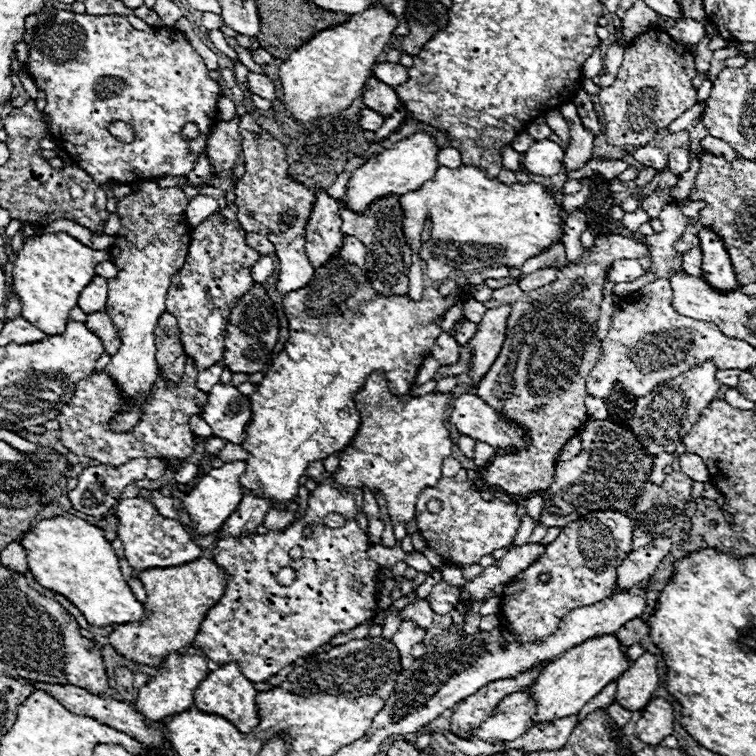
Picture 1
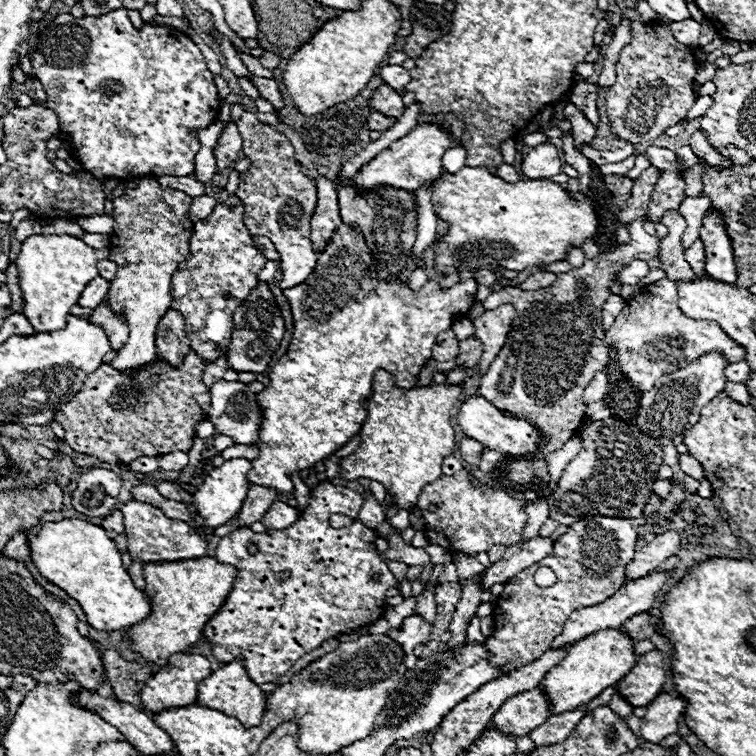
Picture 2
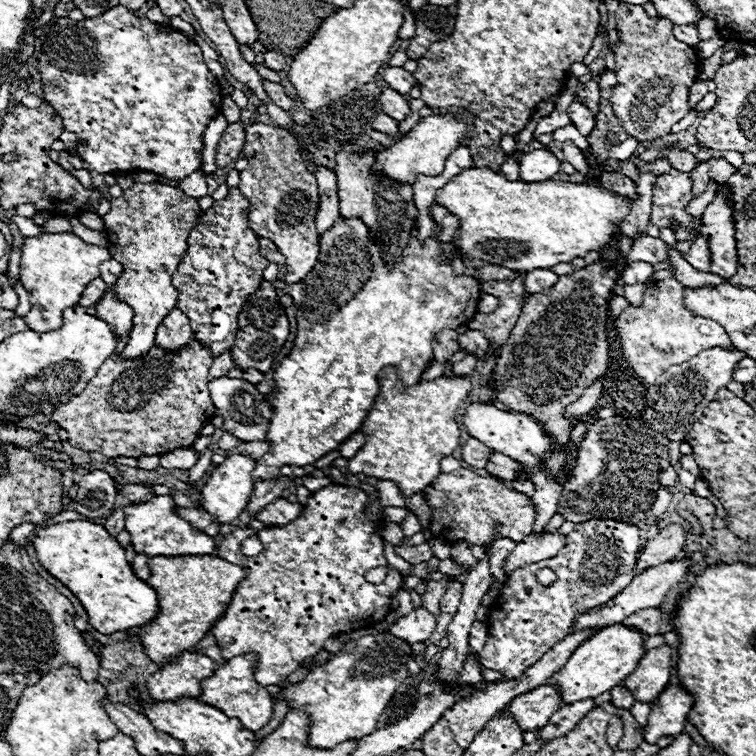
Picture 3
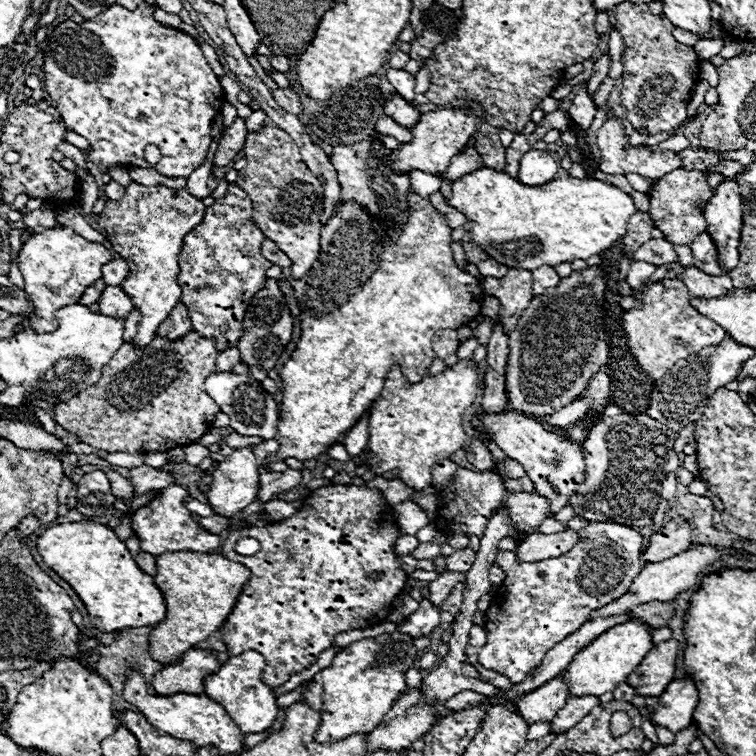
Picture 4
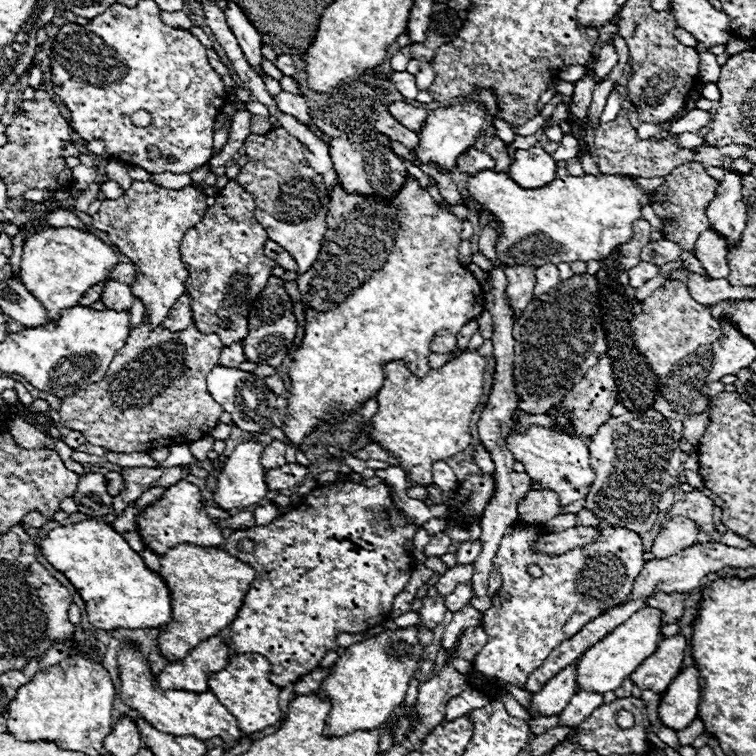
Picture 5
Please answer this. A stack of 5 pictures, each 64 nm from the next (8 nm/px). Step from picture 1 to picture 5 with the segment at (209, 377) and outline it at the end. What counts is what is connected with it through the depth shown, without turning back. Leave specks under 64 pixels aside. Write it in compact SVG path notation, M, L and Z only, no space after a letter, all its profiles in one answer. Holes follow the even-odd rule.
M242 342L238 344L230 344L224 348L224 352L220 354L220 364L228 364L228 366L238 366L246 360L246 354L244 354L244 346Z

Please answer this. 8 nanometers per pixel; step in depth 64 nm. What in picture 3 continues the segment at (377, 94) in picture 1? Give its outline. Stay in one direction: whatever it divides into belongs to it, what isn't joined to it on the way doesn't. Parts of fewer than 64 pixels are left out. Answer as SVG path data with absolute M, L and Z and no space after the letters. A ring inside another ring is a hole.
M384 88L380 94L380 108L384 114L392 116L396 122L404 120L410 114L410 106L404 100L404 96L400 96L396 90L392 88Z

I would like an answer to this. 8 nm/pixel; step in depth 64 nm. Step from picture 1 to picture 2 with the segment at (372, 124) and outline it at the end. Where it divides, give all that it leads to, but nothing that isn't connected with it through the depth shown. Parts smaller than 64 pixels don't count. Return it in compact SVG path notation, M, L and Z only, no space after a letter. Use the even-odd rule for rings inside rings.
M372 112L368 116L368 128L370 130L378 130L378 132L384 132L384 130L390 130L392 128L392 120L380 112Z

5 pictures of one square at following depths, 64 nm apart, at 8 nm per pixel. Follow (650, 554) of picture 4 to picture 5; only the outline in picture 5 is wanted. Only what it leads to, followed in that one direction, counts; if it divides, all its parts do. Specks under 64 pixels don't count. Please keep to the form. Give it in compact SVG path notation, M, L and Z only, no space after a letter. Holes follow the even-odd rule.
M676 516L666 522L666 528L660 530L660 534L654 540L654 546L650 548L652 558L664 558L672 556L672 552L678 552L680 548L688 548L698 542L698 526L694 520Z

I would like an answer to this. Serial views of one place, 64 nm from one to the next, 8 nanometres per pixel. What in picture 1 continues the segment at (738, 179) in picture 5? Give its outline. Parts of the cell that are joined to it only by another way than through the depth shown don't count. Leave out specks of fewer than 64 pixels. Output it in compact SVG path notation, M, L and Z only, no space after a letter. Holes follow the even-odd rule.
M704 226L698 232L698 238L700 238L700 248L704 252L702 278L708 278L708 282L714 288L720 288L720 292L736 290L738 282L736 282L736 274L732 272L734 266L730 262L730 256L724 248L724 240L710 226Z

